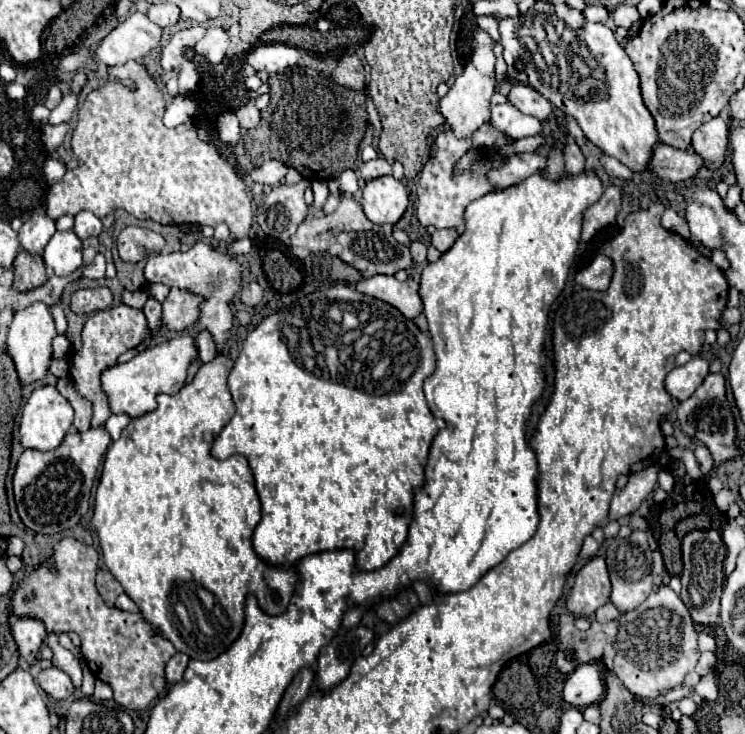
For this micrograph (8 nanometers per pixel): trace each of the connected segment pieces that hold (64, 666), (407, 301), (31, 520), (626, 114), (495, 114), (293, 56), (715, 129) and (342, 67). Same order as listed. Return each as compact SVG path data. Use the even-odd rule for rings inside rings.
M50 633L50 635L46 637L46 645L48 645L48 647L52 649L52 653L54 653L54 657L52 657L54 667L58 667L58 669L62 669L64 673L68 673L68 675L72 677L72 681L74 681L74 687L80 687L80 683L82 683L82 669L80 669L78 661L74 659L74 655L58 643L58 639L56 639L54 633Z
M374 275L370 279L360 279L356 291L394 305L406 319L416 319L422 311L418 281L414 279L398 281L394 275Z
M104 427L88 429L86 433L68 433L64 441L50 451L38 451L38 449L26 449L20 455L20 461L14 471L14 499L16 499L16 509L24 525L36 533L46 533L54 535L64 529L70 529L78 525L80 517L88 511L88 499L90 491L96 479L96 469L110 445L110 435Z
M538 1L534 5L534 13L550 13L550 15L556 15L558 19L562 19L566 23L568 29L574 29L578 39L582 39L586 43L586 47L590 47L592 51L592 61L588 63L588 69L584 71L564 71L564 75L556 75L556 77L550 77L550 69L536 69L534 65L534 55L532 51L528 51L528 47L520 41L520 35L518 35L518 29L524 27L522 23L522 17L518 19L504 19L500 23L500 33L502 33L502 47L504 47L504 59L508 63L508 75L514 79L514 81L520 81L520 83L526 83L530 87L534 87L538 93L542 93L550 103L554 103L562 113L570 113L578 125L582 127L584 135L594 143L598 145L606 155L610 157L616 157L620 163L624 163L628 169L632 169L634 173L640 173L640 175L650 175L654 177L654 173L650 171L650 159L652 159L652 153L654 153L654 147L658 145L658 131L656 131L656 123L654 123L654 117L650 115L650 111L646 109L644 101L642 101L642 95L640 95L640 75L638 71L634 69L630 57L626 55L626 51L622 49L622 45L616 41L614 33L604 25L604 23L588 23L582 15L582 11L574 11L574 9L568 9L564 3L560 5L548 5L544 1ZM516 59L522 59L526 63L526 69L516 69Z
M510 103L492 107L490 125L494 129L506 133L510 139L522 139L522 137L542 133L542 123L536 117L516 111L516 107L512 107Z
M258 45L248 51L246 63L256 71L282 73L288 67L294 67L300 61L300 49L288 45Z
M718 115L708 123L700 125L692 137L694 151L700 155L708 155L708 159L720 159L720 163L708 163L708 169L720 169L724 165L724 155L728 147L728 125Z
M346 53L342 56L336 69L332 71L332 79L354 91L362 91L366 87L364 85L364 67L354 53Z

